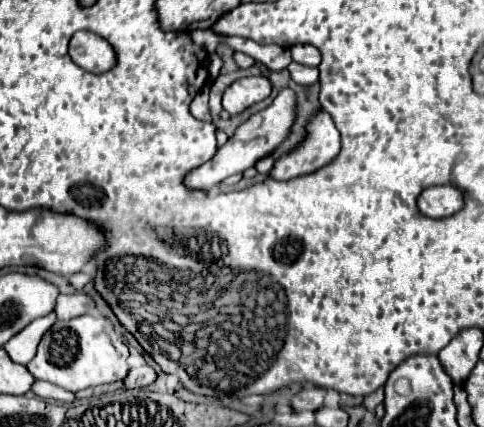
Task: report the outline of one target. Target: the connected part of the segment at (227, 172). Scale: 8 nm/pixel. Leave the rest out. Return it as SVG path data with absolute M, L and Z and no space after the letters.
M282 90L266 110L260 110L260 112L252 114L244 124L240 124L236 128L236 132L228 138L228 142L224 146L220 146L216 150L216 154L206 164L202 164L198 168L192 168L184 176L184 186L190 188L190 190L206 190L208 192L208 190L216 188L224 178L228 178L232 174L240 174L246 168L254 166L256 160L272 154L274 148L286 138L286 134L288 134L288 130L294 122L294 102L296 102L294 92L292 90Z

